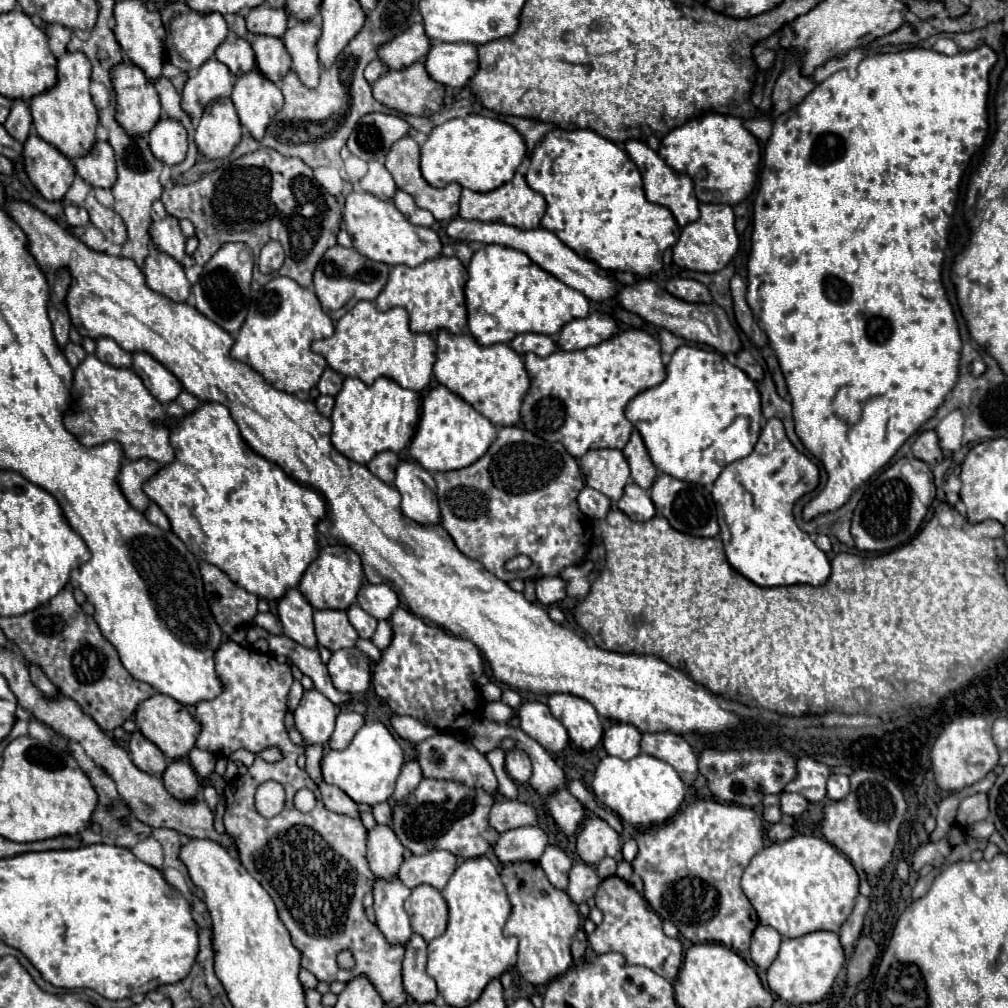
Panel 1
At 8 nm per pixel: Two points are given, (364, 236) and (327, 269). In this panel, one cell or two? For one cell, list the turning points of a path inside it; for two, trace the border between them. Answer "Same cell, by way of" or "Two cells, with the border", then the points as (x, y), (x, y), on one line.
Two cells, with the border (353, 247), (362, 256), (365, 256), (370, 260), (374, 260), (374, 262), (383, 262), (384, 264), (387, 264), (390, 267)

